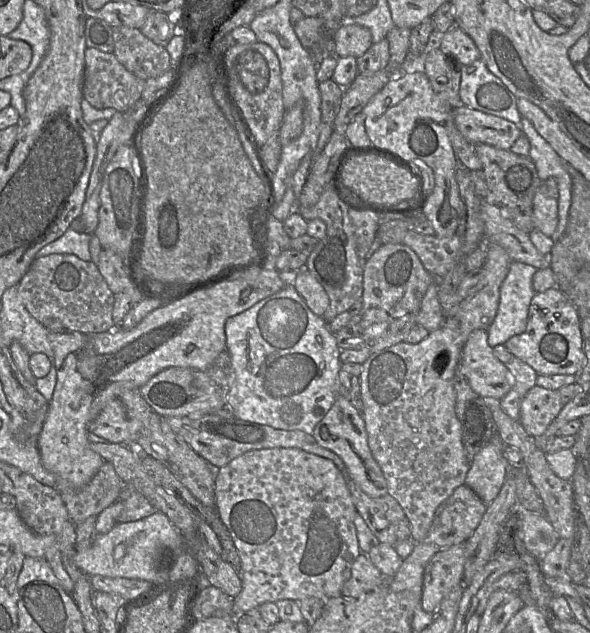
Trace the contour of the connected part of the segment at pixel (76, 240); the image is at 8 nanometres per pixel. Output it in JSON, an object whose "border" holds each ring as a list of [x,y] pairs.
{"border":[[[69,227],[60,238],[40,249],[36,258],[50,254],[74,254],[83,261],[91,261],[90,241],[92,235],[76,232]]]}

